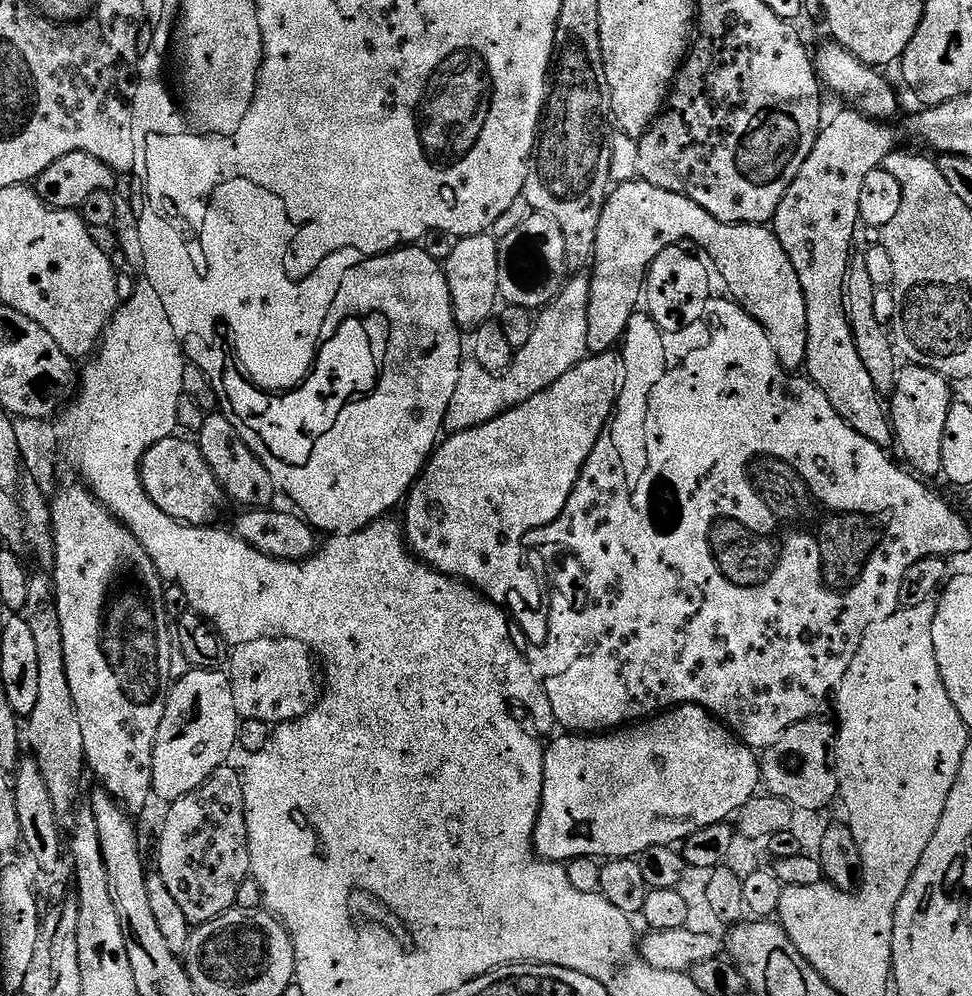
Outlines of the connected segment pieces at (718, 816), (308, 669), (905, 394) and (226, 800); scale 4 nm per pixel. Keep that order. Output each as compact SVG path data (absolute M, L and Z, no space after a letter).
M697 704L661 711L611 734L560 735L564 736L544 748L540 813L532 832L532 847L543 860L567 862L576 856L622 860L639 857L650 846L679 845L694 830L735 817L762 784L757 753Z
M264 636L261 640L237 643L233 648L236 649L230 652L230 679L234 706L241 718L260 719L269 726L279 726L296 720L316 703L322 688L318 660L301 640Z
M908 364L897 371L896 386L890 393L890 399L892 399L892 404L890 400L890 423L894 433L895 447L900 447L900 452L904 455L903 463L917 477L939 477L942 473L942 429L946 426L946 414L954 403L951 387L953 388L953 385L945 377L917 364Z
M232 766L214 770L212 777L202 787L182 798L171 801L167 808L168 813L164 816L164 829L160 832L160 868L158 868L158 875L162 878L162 882L166 882L166 890L170 890L171 896L178 898L178 906L182 906L184 913L192 917L192 920L205 920L215 915L221 908L227 907L228 902L232 900L237 884L240 882L241 873L244 873L244 869L248 865L248 827L246 826L246 814L244 813L244 781L241 773L239 771L235 772Z

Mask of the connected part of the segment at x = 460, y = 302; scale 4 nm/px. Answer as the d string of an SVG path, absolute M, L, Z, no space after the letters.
M492 234L466 236L455 241L452 253L442 264L442 271L450 286L450 298L454 306L454 318L461 330L475 330L498 308L498 250L497 237Z

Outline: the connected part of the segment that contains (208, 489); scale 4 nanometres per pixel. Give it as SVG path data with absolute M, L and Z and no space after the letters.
M180 434L167 436L150 446L140 464L140 477L142 486L146 494L150 494L154 506L158 506L162 514L170 514L170 518L179 520L182 524L211 525L215 521L212 519L219 514L220 507L226 504L224 489L210 470L199 443Z

